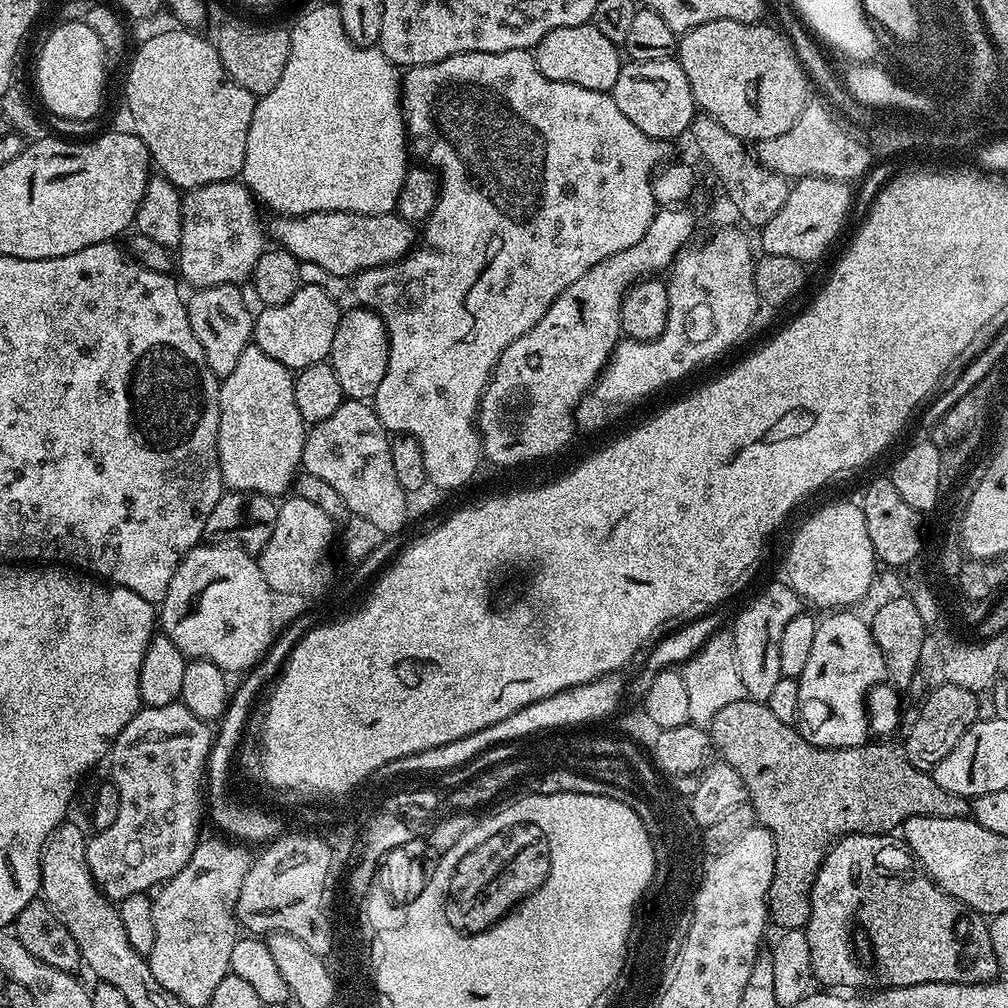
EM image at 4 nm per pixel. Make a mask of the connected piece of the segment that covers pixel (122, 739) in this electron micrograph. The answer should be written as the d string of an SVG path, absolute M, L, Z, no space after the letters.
M177 702L157 708L141 707L112 743L110 783L118 790L118 818L114 818L114 826L106 826L106 830L96 832L94 838L88 840L88 865L96 884L109 900L121 902L130 895L147 893L171 880L190 862L202 836L202 785L206 780L213 735L209 721L200 720L190 714L186 705Z

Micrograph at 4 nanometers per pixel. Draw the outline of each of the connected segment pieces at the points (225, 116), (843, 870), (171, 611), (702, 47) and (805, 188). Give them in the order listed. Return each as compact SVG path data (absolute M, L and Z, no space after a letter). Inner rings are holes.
M172 26L169 32L150 37L137 50L124 84L124 100L132 115L135 135L147 146L155 171L179 190L235 180L243 173L246 138L256 109L257 97L231 80L222 66L222 58L218 58L215 43L211 39L203 40L200 34L183 26Z
M857 832L851 836L841 836L828 852L824 855L823 862L816 875L816 881L812 887L813 897L828 900L831 896L841 896L844 900L853 900L856 903L856 916L860 919L862 927L868 931L868 936L872 939L872 944L876 947L876 960L880 963L880 972L885 976L889 985L901 988L902 986L914 986L922 982L950 982L951 984L985 984L987 980L997 979L1000 972L999 964L995 960L994 947L991 946L990 934L988 933L989 921L979 912L968 908L960 900L953 900L948 893L942 891L932 880L932 877L916 863L915 856L908 849L908 845L903 839L897 838L892 834L862 834Z
M206 544L193 548L174 570L166 598L158 605L158 624L168 641L189 661L205 660L225 674L244 674L263 659L273 644L274 593L262 578L253 553L234 544Z
M715 20L690 29L683 33L678 40L678 59L682 70L686 70L686 82L690 82L690 90L696 99L697 109L705 116L713 116L718 122L718 126L726 126L726 130L730 130L730 134L734 134L739 140L745 142L759 142L770 138L778 138L778 134L786 134L786 130L790 130L790 126L794 126L798 114L802 114L805 104L809 103L810 100L810 96L808 96L808 88L810 89L808 73L805 72L804 65L801 64L795 47L790 43L787 35L783 36L778 29L771 28L770 25L764 23L747 24L746 22L734 22L733 20Z
M801 176L789 187L786 203L782 210L770 218L770 222L764 225L759 233L760 244L767 254L782 254L782 258L794 258L801 262L816 260L832 243L836 240L836 235L840 232L840 227L844 224L844 219L848 216L848 207L854 204L854 192L843 180L831 180L825 176Z

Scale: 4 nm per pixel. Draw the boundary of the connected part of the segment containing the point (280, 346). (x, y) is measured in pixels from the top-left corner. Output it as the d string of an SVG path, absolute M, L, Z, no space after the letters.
M304 284L290 298L290 302L279 304L273 308L264 306L255 313L252 321L252 344L262 350L262 354L270 354L274 362L282 362L289 370L299 370L306 366L323 364L332 355L334 346L334 330L338 330L338 322L342 315L337 297L326 294L313 284Z

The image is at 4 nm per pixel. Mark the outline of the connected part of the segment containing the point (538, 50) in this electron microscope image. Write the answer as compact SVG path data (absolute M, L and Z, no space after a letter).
M590 22L550 30L550 34L546 34L546 38L536 44L534 55L538 70L546 74L546 78L606 93L611 93L614 82L618 82L622 63L621 49Z

